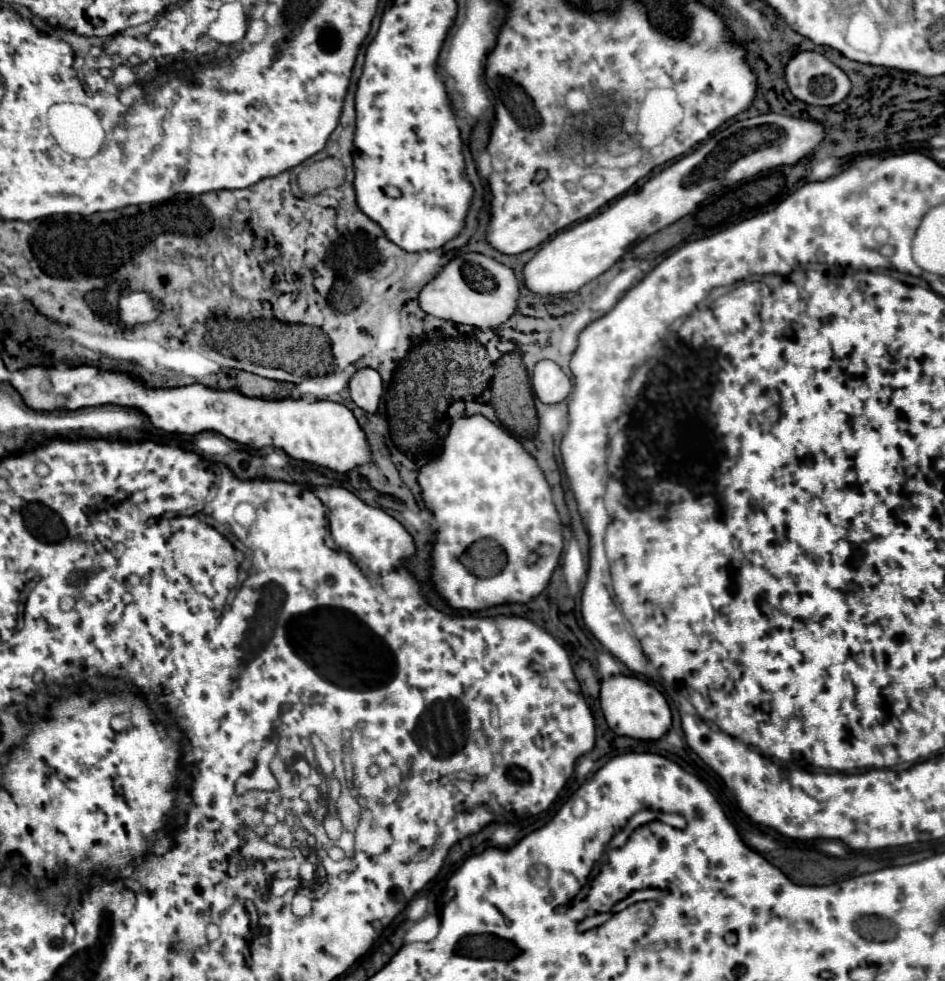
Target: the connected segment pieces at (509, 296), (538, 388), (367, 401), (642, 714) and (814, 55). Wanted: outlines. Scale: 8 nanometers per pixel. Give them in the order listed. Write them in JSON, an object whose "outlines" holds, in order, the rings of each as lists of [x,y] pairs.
{"outlines":[[[[462,254],[450,260],[438,276],[420,292],[420,306],[426,314],[474,328],[498,328],[514,312],[520,296],[520,284],[514,270],[482,254]]],[[[542,360],[532,372],[532,390],[540,402],[558,404],[570,394],[572,382],[556,362]]],[[[372,368],[358,370],[354,374],[354,378],[350,380],[352,400],[356,402],[356,406],[360,406],[362,410],[366,410],[370,414],[378,412],[378,404],[380,404],[382,392],[384,392],[384,380]]],[[[620,674],[602,680],[600,706],[608,726],[620,736],[630,736],[638,740],[658,740],[668,732],[672,724],[672,712],[666,698],[654,686],[634,676]]],[[[818,52],[796,54],[786,66],[786,84],[798,100],[806,104],[814,104],[814,106],[834,106],[842,102],[850,94],[850,88],[852,88],[848,76],[836,64],[832,64],[826,56]]]]}

